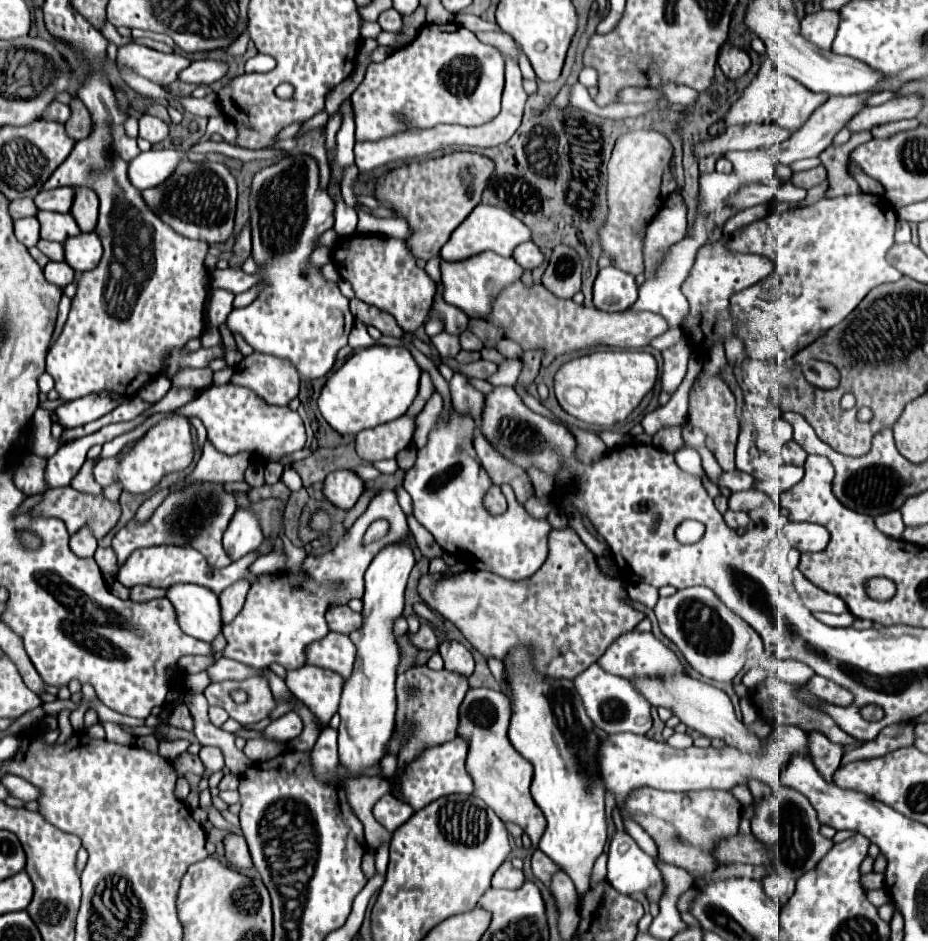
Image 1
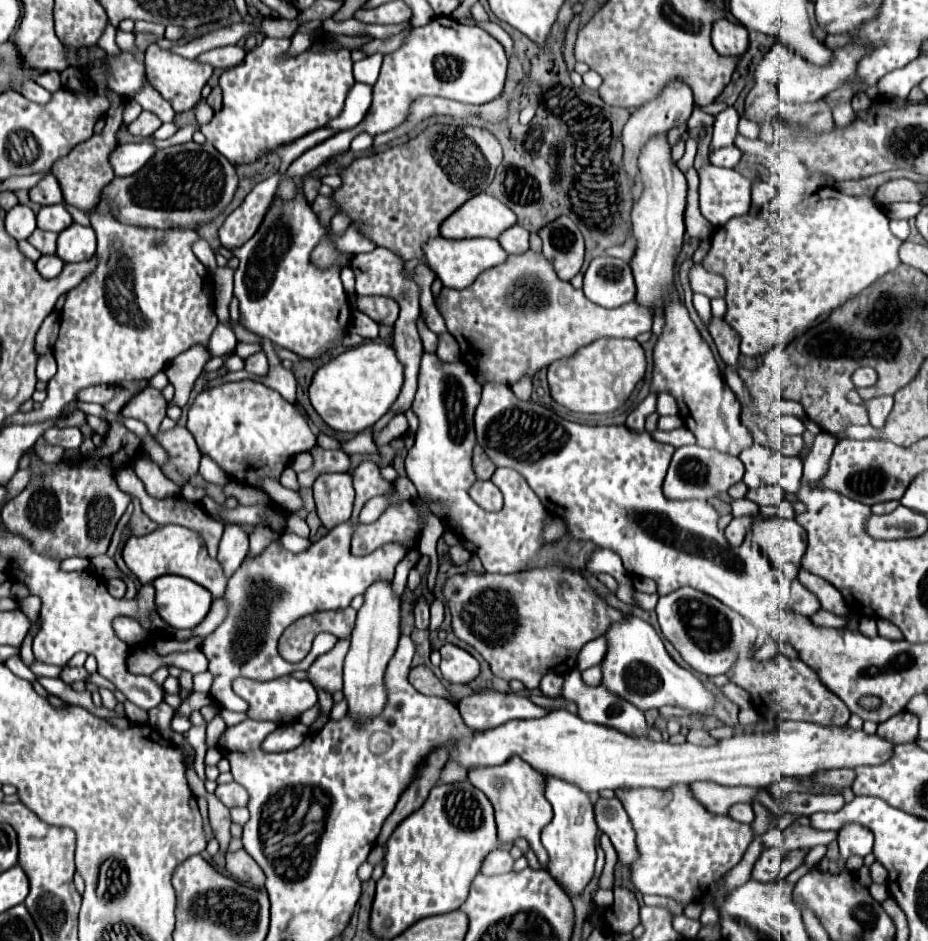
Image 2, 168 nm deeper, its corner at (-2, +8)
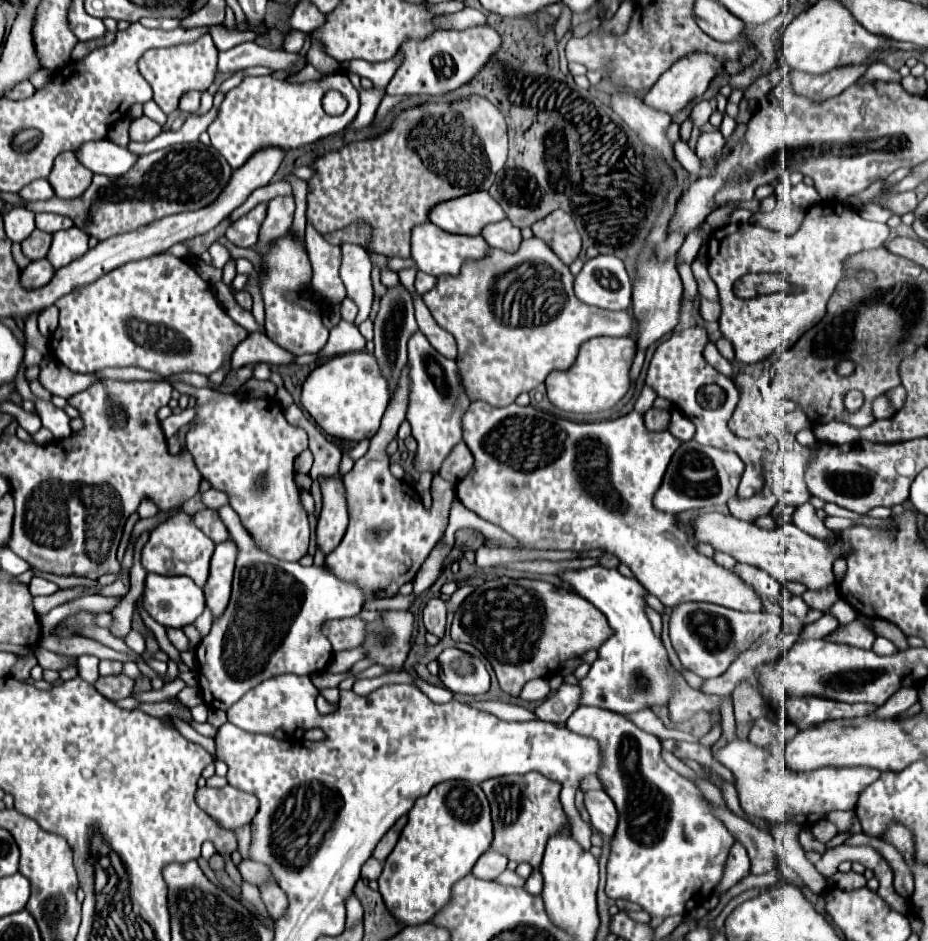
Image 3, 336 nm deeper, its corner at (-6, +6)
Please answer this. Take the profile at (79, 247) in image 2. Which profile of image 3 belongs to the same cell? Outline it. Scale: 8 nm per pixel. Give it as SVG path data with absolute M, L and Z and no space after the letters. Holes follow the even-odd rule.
M71 227L67 231L53 233L53 243L47 259L51 261L51 265L55 265L55 269L59 269L83 257L87 251L89 251L89 235L79 227Z

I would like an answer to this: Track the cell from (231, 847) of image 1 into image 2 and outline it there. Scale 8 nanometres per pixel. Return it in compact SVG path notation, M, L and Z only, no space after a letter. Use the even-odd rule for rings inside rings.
M243 849L237 853L227 853L227 873L253 889L261 889L265 885L261 867L247 853L243 853Z

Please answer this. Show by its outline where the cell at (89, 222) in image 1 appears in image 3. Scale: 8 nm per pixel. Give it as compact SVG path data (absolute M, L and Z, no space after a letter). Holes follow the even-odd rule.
M65 151L55 159L49 183L61 199L77 199L91 185L93 171L79 163L75 151Z

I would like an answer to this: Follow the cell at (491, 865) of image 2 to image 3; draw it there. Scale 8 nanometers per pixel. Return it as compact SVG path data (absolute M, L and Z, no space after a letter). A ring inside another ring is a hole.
M487 851L487 855L479 857L479 863L473 867L473 875L479 879L497 879L507 869L507 857L497 851Z

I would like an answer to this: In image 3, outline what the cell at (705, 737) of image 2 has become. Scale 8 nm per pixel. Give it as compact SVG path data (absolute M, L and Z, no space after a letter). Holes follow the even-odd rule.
M731 741L721 747L719 753L715 753L713 757L729 767L737 777L739 801L745 813L763 817L767 821L791 819L803 827L815 825L829 811L853 809L859 791L863 791L863 787L871 785L881 775L877 769L871 767L823 767L807 775L795 775L793 771L787 771L781 761L771 757L763 749L753 747L749 741Z

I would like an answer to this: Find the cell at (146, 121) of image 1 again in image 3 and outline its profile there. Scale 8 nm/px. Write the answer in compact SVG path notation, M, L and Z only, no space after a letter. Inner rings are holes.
M143 115L139 119L133 119L129 135L131 135L131 141L149 141L149 139L157 137L161 131L163 131L163 127L159 123L155 123L153 119Z

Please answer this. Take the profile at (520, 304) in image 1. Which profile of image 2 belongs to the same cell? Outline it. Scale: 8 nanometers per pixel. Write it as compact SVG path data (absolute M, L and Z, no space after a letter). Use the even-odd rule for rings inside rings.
M535 251L523 255L509 255L503 265L495 265L481 273L473 285L463 291L443 287L435 299L441 317L445 319L447 331L457 339L461 349L461 361L479 377L479 383L501 383L513 385L523 375L533 377L543 367L549 367L553 361L571 357L577 349L589 345L599 337L627 337L635 339L641 333L651 331L653 317L651 313L637 305L635 301L621 305L617 309L605 309L591 303L581 289L575 289L571 283L561 281L553 265Z

